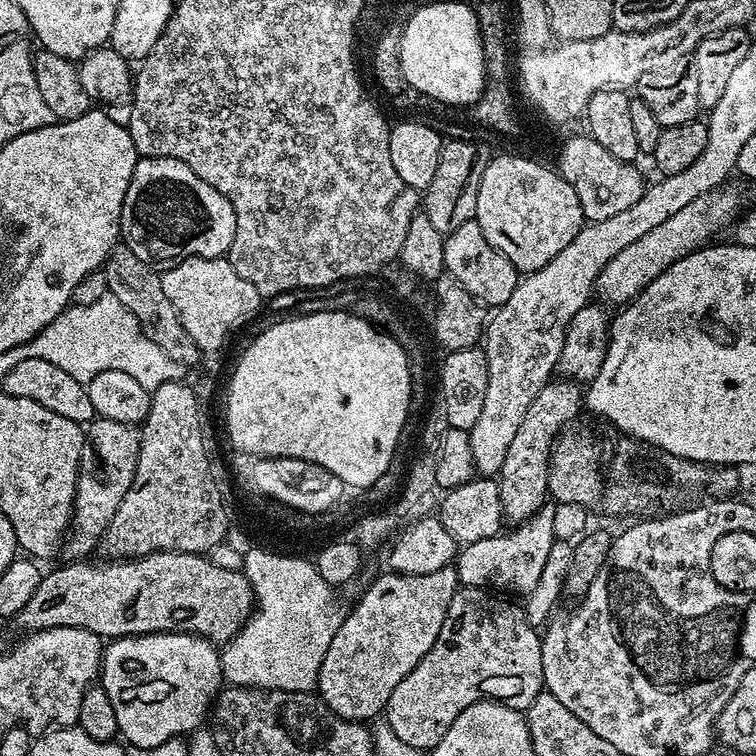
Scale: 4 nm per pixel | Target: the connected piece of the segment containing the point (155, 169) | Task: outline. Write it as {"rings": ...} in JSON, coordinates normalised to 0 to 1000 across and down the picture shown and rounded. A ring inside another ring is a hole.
{"rings":[[[224,206],[181,210],[161,267],[159,317],[188,347],[226,352],[253,339],[296,339],[304,320],[310,320],[311,303],[310,272],[278,241],[267,241],[246,214]]]}

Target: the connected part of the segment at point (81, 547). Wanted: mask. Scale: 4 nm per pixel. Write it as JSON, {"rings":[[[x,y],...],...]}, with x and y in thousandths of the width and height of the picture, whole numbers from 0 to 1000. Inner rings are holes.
{"rings":[[[126,554],[115,562],[111,574],[111,589],[106,602],[106,626],[101,639],[101,663],[95,671],[95,692],[93,702],[82,720],[82,735],[90,743],[106,743],[123,729],[128,729],[138,702],[146,696],[146,685],[161,669],[161,659],[167,659],[167,648],[177,638],[177,622],[185,604],[185,566]]]}

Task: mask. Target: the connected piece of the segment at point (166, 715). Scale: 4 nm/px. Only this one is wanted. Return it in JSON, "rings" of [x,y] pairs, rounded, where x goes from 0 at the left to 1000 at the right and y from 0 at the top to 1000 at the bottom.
{"rings":[[[210,836],[149,845],[138,858],[130,899],[140,918],[146,918],[157,972],[165,974],[168,983],[177,988],[204,988],[213,987],[222,978],[247,975],[263,964],[294,914],[296,893],[291,865],[292,858],[279,847],[270,847],[253,836]]]}

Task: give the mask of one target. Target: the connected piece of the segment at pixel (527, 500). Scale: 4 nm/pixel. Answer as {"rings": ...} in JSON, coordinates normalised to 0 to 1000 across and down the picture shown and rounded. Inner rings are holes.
{"rings":[[[745,500],[726,503],[724,511],[712,516],[712,526],[701,532],[701,542],[696,542],[690,560],[685,562],[659,627],[664,675],[673,694],[684,696],[701,687],[726,660],[725,628],[730,590],[747,570],[749,562],[763,554],[761,550],[766,548],[767,540],[770,545],[769,509]]]}

